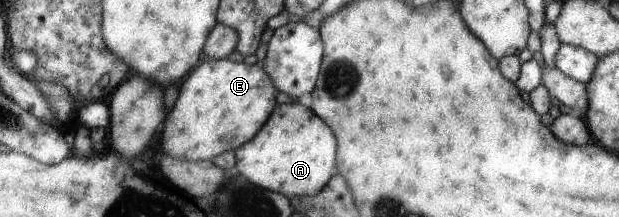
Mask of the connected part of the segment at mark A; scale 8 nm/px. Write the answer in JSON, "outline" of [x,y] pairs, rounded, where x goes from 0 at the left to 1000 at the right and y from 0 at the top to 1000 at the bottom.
{"outline":[[[483,465],[449,479],[422,604],[383,682],[380,802],[393,802],[422,871],[473,903],[504,903],[520,880],[543,797],[544,641],[527,558]]]}

